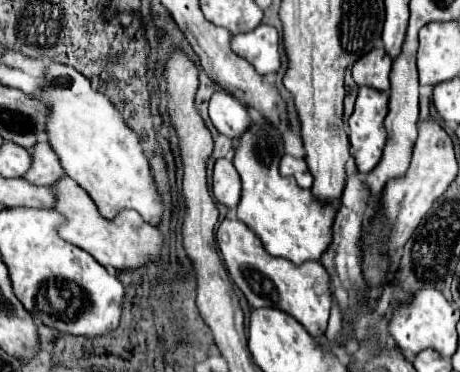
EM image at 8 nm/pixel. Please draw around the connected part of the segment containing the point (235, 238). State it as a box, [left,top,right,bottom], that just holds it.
[217,218,331,338]

